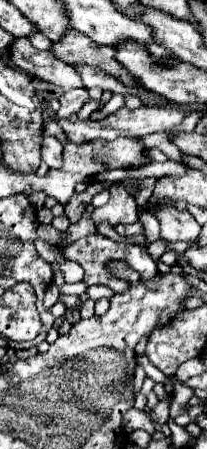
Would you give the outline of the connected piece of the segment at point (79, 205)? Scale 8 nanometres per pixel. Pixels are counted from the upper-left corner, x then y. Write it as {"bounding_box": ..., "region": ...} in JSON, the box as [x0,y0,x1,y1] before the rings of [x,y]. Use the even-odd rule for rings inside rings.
{"bounding_box":[64,182,102,222],"region":[[[96,182],[96,184],[90,184],[84,192],[74,194],[74,196],[70,198],[70,202],[64,206],[64,214],[70,218],[70,222],[78,222],[78,220],[82,218],[82,214],[84,214],[84,210],[86,210],[86,206],[92,202],[94,194],[96,194],[96,192],[100,192],[100,190],[102,190],[102,184],[100,184],[100,182]]]}

